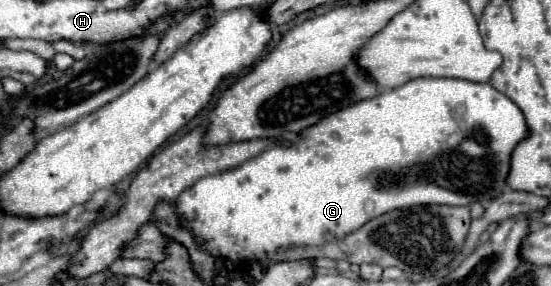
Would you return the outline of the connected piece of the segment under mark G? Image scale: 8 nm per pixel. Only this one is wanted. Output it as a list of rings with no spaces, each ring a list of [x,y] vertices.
[[[417,78],[411,80],[399,88],[385,90],[377,98],[367,98],[365,102],[357,102],[357,106],[347,106],[345,110],[339,110],[337,114],[329,114],[329,118],[323,118],[317,122],[317,126],[309,126],[309,130],[301,132],[301,140],[293,146],[271,146],[259,156],[243,162],[241,166],[233,170],[225,170],[221,174],[205,176],[195,186],[185,190],[181,198],[175,202],[175,208],[181,216],[181,224],[191,228],[195,232],[197,242],[211,252],[213,256],[223,256],[233,262],[253,262],[253,260],[267,260],[267,254],[273,254],[279,248],[287,246],[321,246],[321,242],[331,242],[337,238],[343,238],[345,234],[351,234],[357,230],[357,226],[363,226],[365,222],[405,206],[423,206],[423,204],[449,204],[449,206],[469,206],[471,202],[485,202],[491,198],[497,198],[507,188],[507,176],[511,168],[511,152],[515,146],[527,138],[527,122],[519,106],[495,90],[491,84],[479,84],[469,80],[457,80],[457,78]]]

